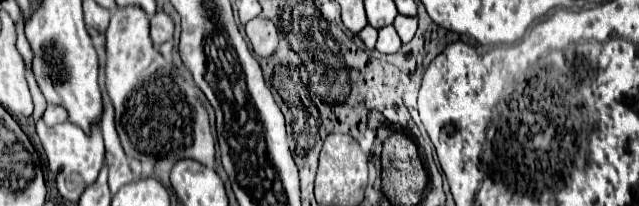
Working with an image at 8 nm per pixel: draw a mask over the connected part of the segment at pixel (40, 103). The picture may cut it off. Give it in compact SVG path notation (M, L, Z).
M26 68L26 80L29 85L29 89L34 102L34 111L33 111L33 119L36 124L38 120L42 117L45 109L46 109L46 100L42 95L38 85L36 83L35 77L31 70Z

